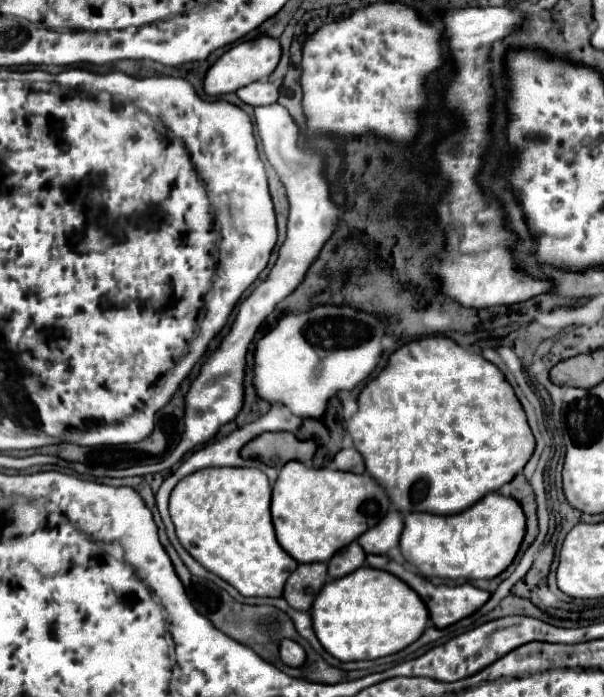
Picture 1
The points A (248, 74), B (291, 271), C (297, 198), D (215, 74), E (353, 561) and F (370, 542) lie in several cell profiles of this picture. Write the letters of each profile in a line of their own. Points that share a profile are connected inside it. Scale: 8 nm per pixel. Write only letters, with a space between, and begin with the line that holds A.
A D
B C
E
F

